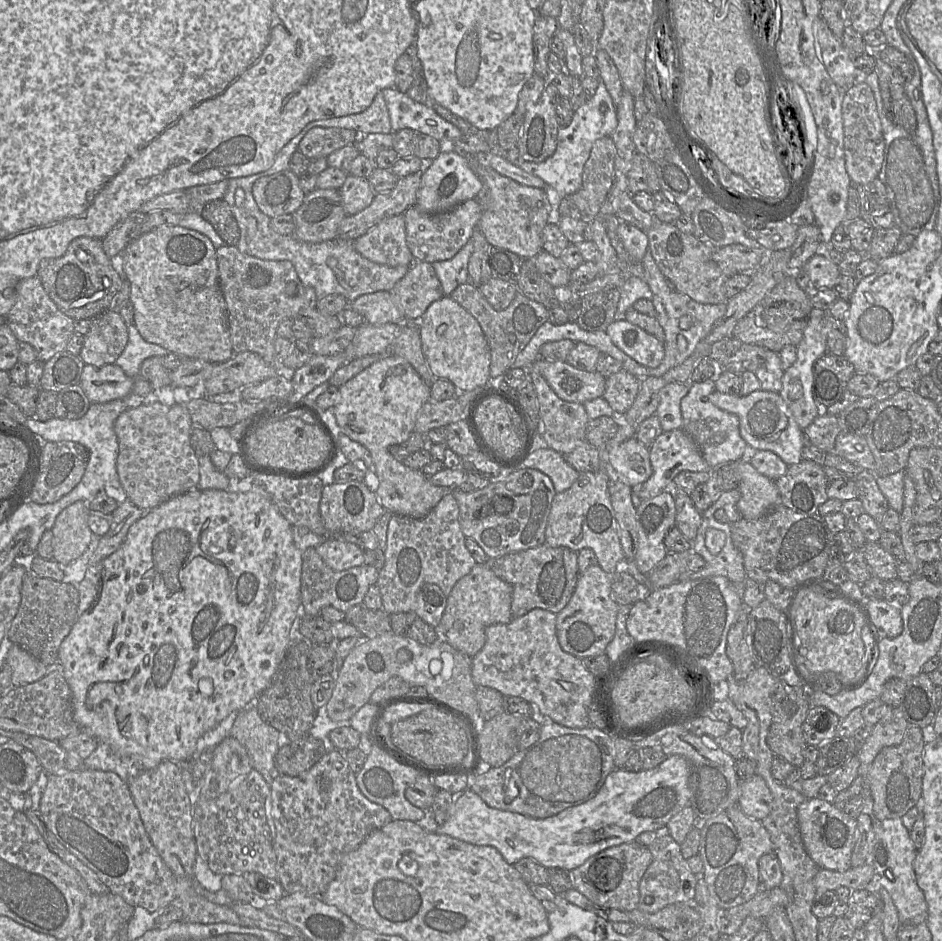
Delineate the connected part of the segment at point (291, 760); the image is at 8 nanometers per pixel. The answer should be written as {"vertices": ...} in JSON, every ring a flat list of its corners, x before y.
{"vertices":[[310,734,290,739,280,747,274,758,277,775,298,776,308,771,324,755,326,750,321,740]]}

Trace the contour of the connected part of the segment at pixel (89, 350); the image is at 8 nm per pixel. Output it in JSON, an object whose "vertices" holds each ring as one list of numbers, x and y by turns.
{"vertices":[[107,310,91,320,79,353,84,364,101,367,114,364,128,342,127,325,119,312]]}

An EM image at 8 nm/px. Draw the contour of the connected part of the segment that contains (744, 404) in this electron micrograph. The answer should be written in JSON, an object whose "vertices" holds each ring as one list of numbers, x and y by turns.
{"vertices":[[760,389,749,395,740,396,724,394,716,390,709,395,709,401,721,410,738,417,740,435,749,445,750,451,771,451,788,466,802,460,801,452,807,443,805,433,796,423,779,393]]}

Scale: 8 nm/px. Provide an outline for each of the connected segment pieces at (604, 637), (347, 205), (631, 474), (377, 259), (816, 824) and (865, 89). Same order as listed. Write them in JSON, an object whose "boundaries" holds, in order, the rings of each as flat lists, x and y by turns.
{"boundaries":[[[599,564,589,566,579,574,567,605,556,614,557,637,562,649,581,659,605,653,615,634,619,607,612,597,611,575]],[[348,175,339,189,342,206,347,216,355,215,367,208,376,194,366,178]],[[632,437,607,452,607,463,617,478,633,487,652,475,649,448]],[[404,215,387,218,353,241,355,250,376,264,411,266,415,261,406,243]],[[820,798,806,799,797,808,797,821,803,846,809,857,820,869,846,871,851,866,852,851,856,842,856,819,849,817,843,810]],[[863,80,843,89,842,119,847,173,855,185,867,185,878,177,882,169,885,139,874,93]]]}

